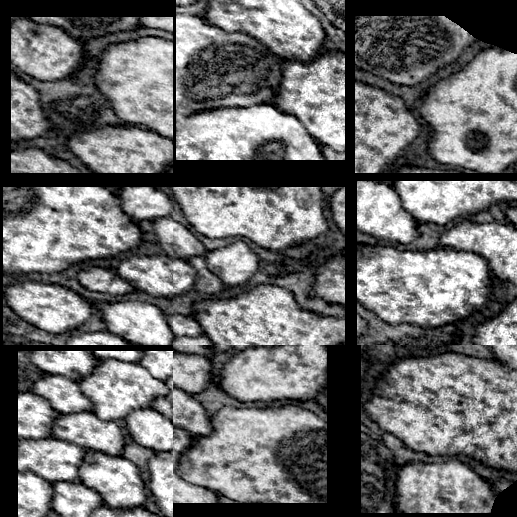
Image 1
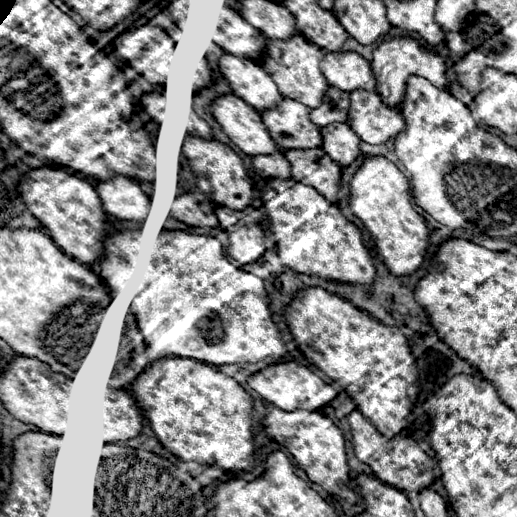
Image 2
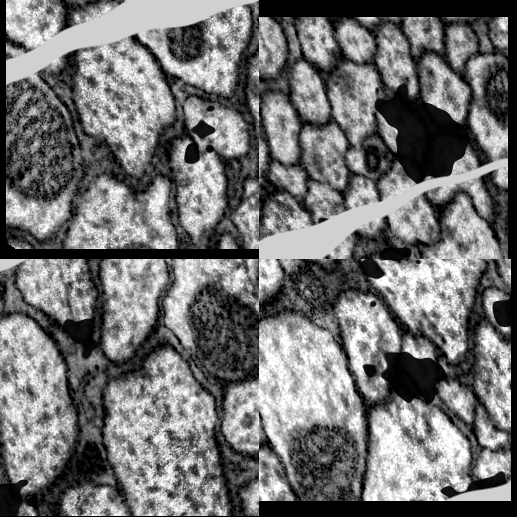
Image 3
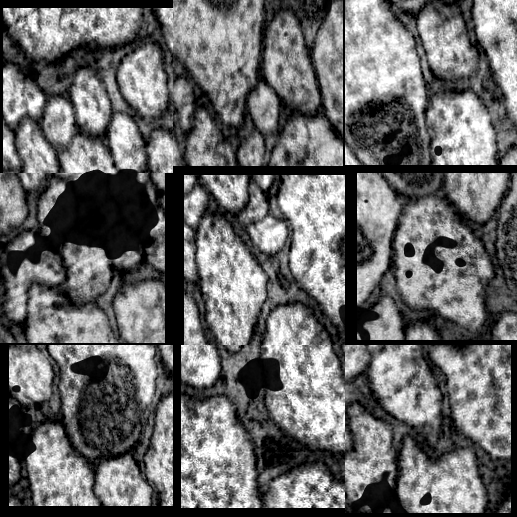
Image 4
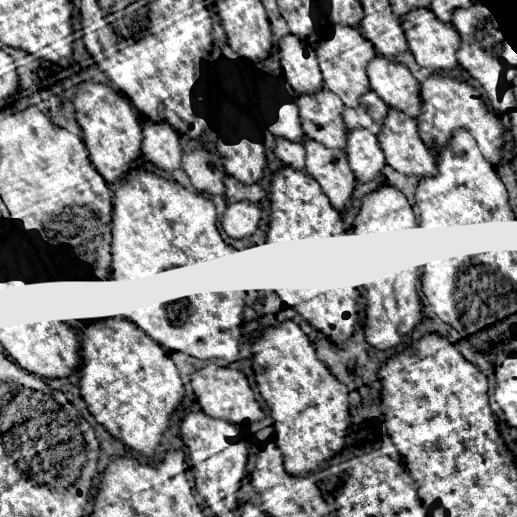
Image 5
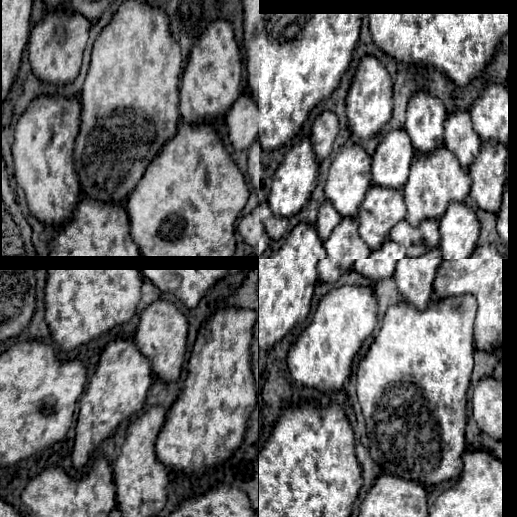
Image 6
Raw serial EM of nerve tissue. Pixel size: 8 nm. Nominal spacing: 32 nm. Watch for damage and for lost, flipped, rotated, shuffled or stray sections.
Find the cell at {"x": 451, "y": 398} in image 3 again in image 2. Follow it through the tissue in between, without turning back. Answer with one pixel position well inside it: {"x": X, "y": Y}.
{"x": 193, "y": 209}

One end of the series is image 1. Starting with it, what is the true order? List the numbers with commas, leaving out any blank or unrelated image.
1, 6, 5, 2, 4, 3

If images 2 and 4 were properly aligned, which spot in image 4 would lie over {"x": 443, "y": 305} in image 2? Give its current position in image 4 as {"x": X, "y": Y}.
{"x": 220, "y": 430}

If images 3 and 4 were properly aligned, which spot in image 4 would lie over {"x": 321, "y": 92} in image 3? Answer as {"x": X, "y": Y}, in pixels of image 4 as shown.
{"x": 116, "y": 149}

